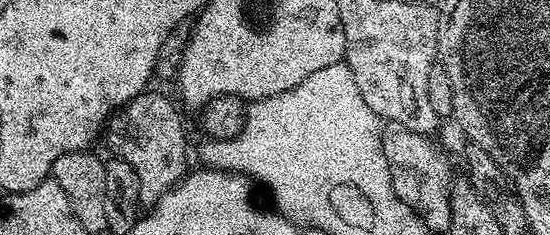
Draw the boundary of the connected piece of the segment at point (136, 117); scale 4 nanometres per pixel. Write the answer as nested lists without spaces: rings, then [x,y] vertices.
[[[143,92],[110,115],[104,127],[104,142],[110,145],[110,154],[122,158],[136,172],[140,180],[140,203],[153,204],[182,181],[188,173],[186,166],[186,130],[182,127],[179,107],[162,94]]]

